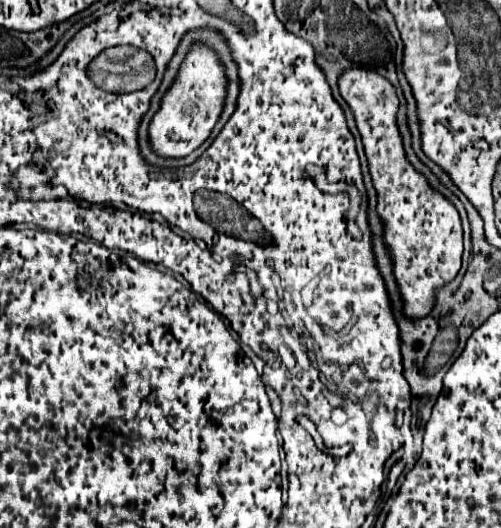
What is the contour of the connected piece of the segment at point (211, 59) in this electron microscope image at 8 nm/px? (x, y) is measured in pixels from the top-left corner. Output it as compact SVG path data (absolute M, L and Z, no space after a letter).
M197 46L193 48L185 62L181 64L181 70L161 100L159 112L153 116L153 122L149 126L149 138L151 146L161 156L187 156L195 148L205 142L205 138L211 134L225 100L225 84L227 78L223 74L223 66L217 60L217 56L205 48Z

